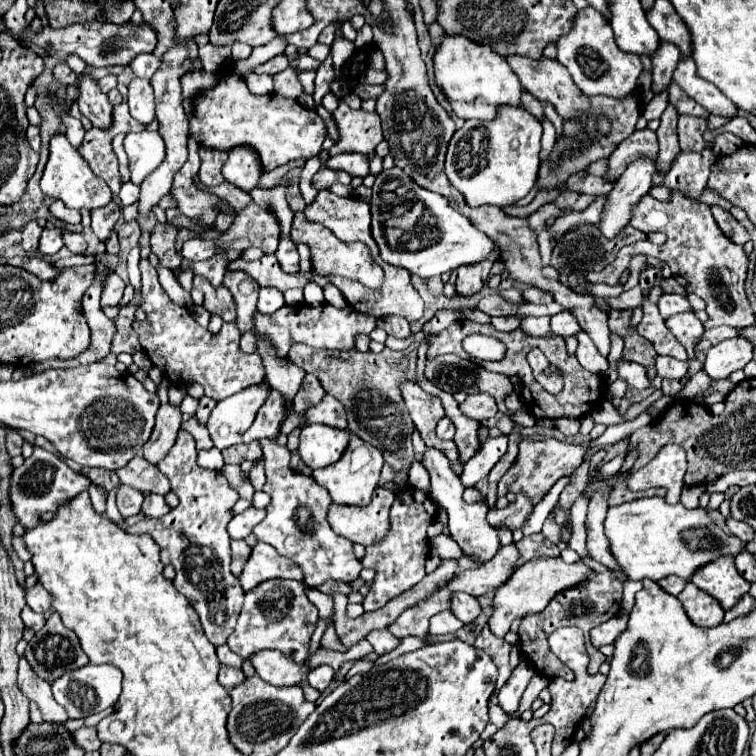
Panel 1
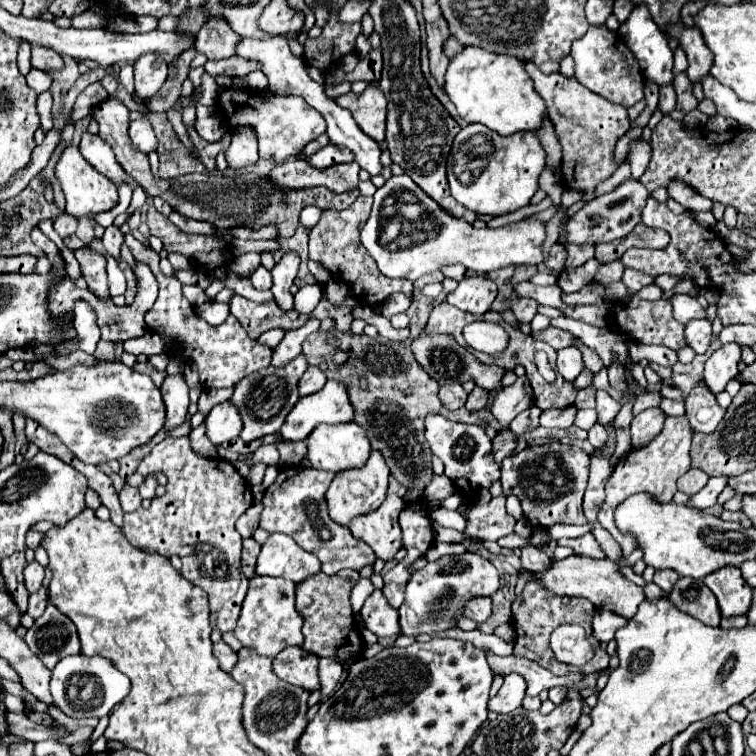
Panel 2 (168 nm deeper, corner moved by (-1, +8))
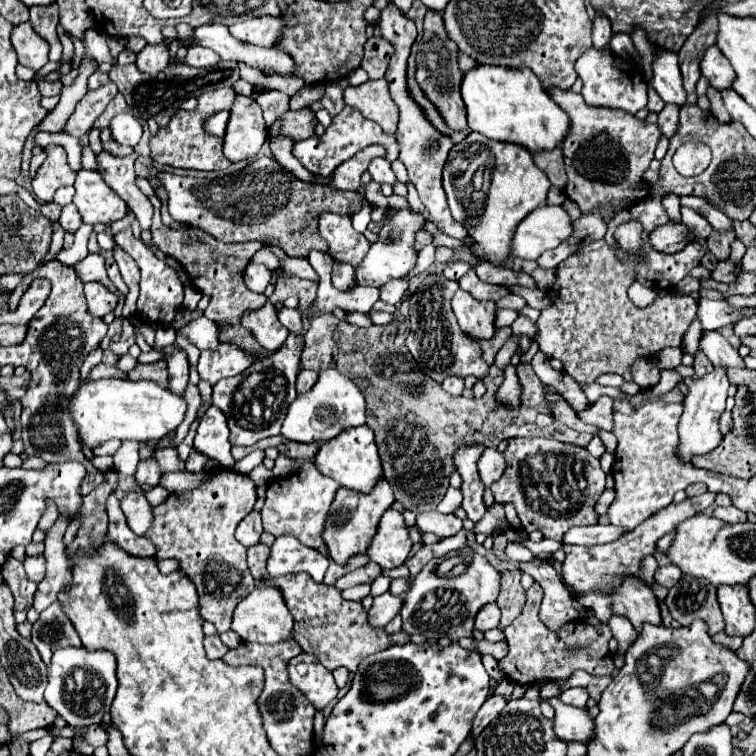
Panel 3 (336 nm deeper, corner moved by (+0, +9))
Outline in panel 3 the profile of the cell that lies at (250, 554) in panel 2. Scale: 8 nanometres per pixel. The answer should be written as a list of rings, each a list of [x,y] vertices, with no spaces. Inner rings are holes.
[[[256,544],[248,548],[248,568],[256,580],[266,576],[266,558],[270,554],[270,548],[264,544]]]

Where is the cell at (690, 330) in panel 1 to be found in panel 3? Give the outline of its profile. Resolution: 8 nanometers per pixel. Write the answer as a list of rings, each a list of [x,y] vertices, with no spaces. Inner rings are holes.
[[[708,330],[708,332],[702,332],[702,338],[700,338],[700,346],[698,346],[706,356],[708,360],[718,366],[718,364],[724,364],[724,366],[736,366],[736,368],[742,368],[744,362],[742,358],[738,356],[738,350],[734,350],[718,332],[714,330]]]

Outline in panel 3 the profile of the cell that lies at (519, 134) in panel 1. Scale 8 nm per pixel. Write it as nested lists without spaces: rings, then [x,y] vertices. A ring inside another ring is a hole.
[[[470,132],[450,150],[442,182],[452,216],[466,226],[468,236],[474,242],[474,254],[486,256],[494,264],[502,264],[508,258],[514,226],[518,226],[518,222],[528,212],[544,204],[546,192],[550,188],[548,176],[534,164],[532,154],[524,146],[490,140],[480,132]],[[478,170],[482,180],[488,182],[486,194],[474,194],[476,188],[472,178]]]

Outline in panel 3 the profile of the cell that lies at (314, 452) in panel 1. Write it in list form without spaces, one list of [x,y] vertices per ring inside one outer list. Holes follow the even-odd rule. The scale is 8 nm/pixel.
[[[354,426],[354,428],[342,430],[342,434],[334,436],[332,440],[322,442],[314,456],[314,466],[324,476],[330,476],[336,482],[340,482],[342,486],[346,486],[350,490],[358,490],[358,492],[370,492],[372,486],[382,476],[378,448],[374,442],[374,434],[368,426]]]

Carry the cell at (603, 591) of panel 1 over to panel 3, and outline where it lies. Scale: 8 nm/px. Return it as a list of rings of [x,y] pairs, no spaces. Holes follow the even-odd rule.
[[[532,584],[530,590],[526,590],[526,604],[520,612],[520,616],[506,626],[506,642],[508,642],[508,656],[504,656],[498,664],[502,668],[502,672],[524,686],[534,684],[540,678],[546,680],[566,680],[574,670],[586,670],[590,674],[596,676],[606,676],[612,674],[614,664],[612,664],[612,654],[608,650],[608,642],[612,638],[612,632],[606,624],[596,624],[590,626],[582,620],[570,620],[566,622],[560,630],[550,630],[540,618],[538,618],[538,606],[540,606],[540,598],[542,598],[542,586],[540,584]],[[568,646],[584,646],[584,650],[580,654],[568,656],[564,650]]]

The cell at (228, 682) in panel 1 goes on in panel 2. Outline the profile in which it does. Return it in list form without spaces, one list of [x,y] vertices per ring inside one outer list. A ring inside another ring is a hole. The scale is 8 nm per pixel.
[[[219,641],[219,643],[213,645],[213,655],[219,659],[221,669],[227,671],[227,673],[231,673],[231,669],[233,669],[235,663],[237,663],[237,653],[235,653],[227,643]]]

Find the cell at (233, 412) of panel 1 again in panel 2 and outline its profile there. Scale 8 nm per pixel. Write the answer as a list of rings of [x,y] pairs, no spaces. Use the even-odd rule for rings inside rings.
[[[229,401],[215,405],[205,417],[205,435],[215,447],[237,437],[241,429],[243,429],[243,421],[239,417],[239,411]]]

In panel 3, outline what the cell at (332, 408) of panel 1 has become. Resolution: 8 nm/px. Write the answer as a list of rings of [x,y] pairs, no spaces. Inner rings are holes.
[[[330,368],[320,372],[320,378],[310,392],[298,396],[290,404],[286,420],[282,424],[282,436],[306,444],[322,442],[338,436],[342,430],[350,426],[362,426],[364,422],[366,422],[366,402],[360,388],[344,374],[338,374],[336,370]]]

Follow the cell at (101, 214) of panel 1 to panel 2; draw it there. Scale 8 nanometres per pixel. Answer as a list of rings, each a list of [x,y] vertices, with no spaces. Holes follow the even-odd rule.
[[[111,225],[105,229],[105,235],[103,235],[103,245],[105,245],[105,251],[113,257],[113,259],[121,259],[121,245],[123,245],[123,233],[119,231],[119,227]]]

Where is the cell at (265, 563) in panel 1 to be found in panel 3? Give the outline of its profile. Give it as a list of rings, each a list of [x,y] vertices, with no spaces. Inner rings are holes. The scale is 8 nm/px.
[[[278,536],[270,548],[266,568],[272,578],[308,572],[316,582],[322,582],[328,570],[328,560],[318,550],[298,542],[294,536]]]

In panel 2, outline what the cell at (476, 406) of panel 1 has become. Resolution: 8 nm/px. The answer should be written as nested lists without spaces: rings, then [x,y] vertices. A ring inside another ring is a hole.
[[[475,385],[475,389],[473,389],[473,391],[469,393],[469,397],[467,397],[465,407],[467,407],[469,411],[479,411],[479,409],[483,409],[483,407],[487,405],[487,401],[489,401],[489,393]]]

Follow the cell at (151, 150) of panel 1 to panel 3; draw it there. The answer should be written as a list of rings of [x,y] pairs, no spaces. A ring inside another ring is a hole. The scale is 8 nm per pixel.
[[[118,114],[110,122],[112,138],[124,146],[136,146],[142,138],[142,124],[132,114]]]

